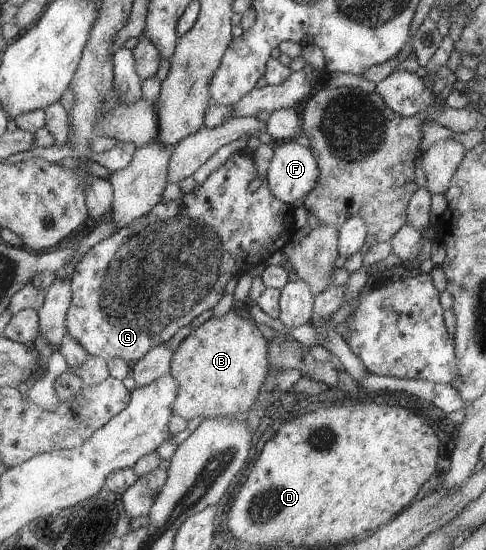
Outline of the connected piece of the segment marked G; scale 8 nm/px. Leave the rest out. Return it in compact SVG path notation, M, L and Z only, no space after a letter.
M244 151L232 154L227 162L224 162L218 170L214 170L202 186L197 186L190 194L184 194L182 198L174 201L163 200L147 215L134 220L129 226L118 229L117 232L96 244L86 255L81 258L80 263L74 267L74 273L70 284L72 290L72 299L69 310L67 311L66 329L67 334L71 335L86 350L86 353L101 357L104 361L120 358L129 364L134 364L140 358L143 358L154 346L166 343L171 340L186 324L191 324L192 320L202 314L208 308L214 308L220 298L224 295L226 284L236 275L249 273L249 271L258 264L270 262L270 257L288 244L288 240L280 240L280 234L290 226L292 222L292 210L290 205L275 198L269 190L265 180L262 186L256 192L248 190L248 184L256 178L256 166L250 156L246 156Z

